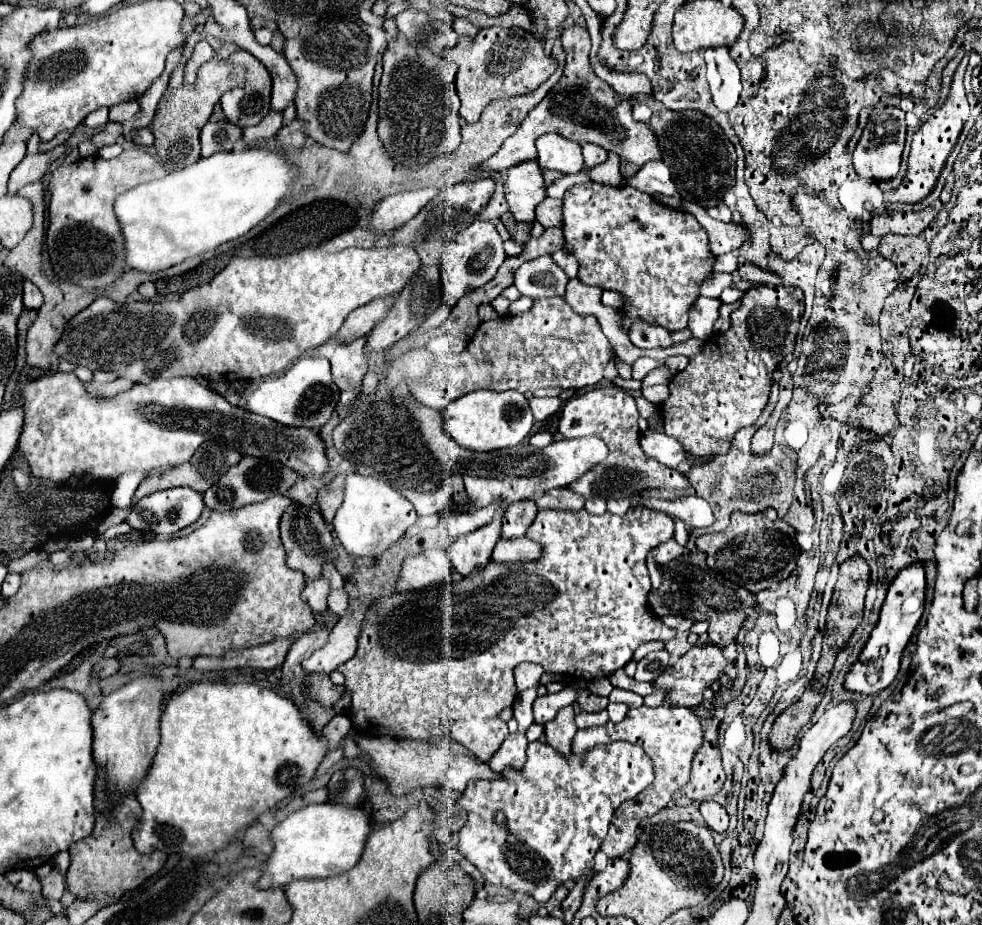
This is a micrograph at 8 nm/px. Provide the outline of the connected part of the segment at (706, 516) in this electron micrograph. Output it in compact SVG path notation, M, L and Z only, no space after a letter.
M633 496L633 500L643 502L645 506L653 508L653 510L675 516L687 528L707 528L715 522L709 504L699 496L681 496L681 498L675 498L675 500L655 500L655 498L641 500L639 496Z

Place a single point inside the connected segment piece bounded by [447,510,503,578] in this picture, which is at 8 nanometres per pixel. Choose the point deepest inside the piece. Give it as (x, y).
(471, 552)

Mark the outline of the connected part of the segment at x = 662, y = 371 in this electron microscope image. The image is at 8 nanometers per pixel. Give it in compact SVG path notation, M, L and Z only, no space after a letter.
M659 366L657 370L649 372L643 380L643 386L653 386L653 384L667 384L673 378L673 374L667 370L667 366Z

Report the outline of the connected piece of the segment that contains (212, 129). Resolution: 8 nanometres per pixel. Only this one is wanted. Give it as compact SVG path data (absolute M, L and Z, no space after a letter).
M209 122L201 130L201 156L233 150L235 142L243 136L243 130L231 122Z

